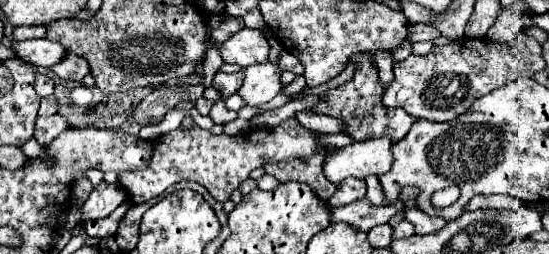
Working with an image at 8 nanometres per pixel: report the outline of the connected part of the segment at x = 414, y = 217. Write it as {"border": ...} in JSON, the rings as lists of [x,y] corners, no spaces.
{"border":[[[407,207],[405,209],[405,219],[415,225],[415,231],[419,235],[435,233],[437,229],[443,229],[447,225],[447,221],[443,217],[429,217],[429,215],[425,215],[423,211],[419,211],[415,207]]]}

